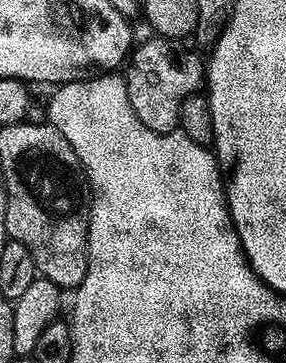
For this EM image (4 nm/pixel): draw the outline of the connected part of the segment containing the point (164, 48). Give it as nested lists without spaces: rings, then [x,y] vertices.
[[[150,35],[150,38],[140,45],[131,52],[125,66],[127,69],[124,69],[132,111],[136,111],[144,127],[163,135],[173,134],[178,129],[180,107],[184,99],[188,99],[203,88],[204,61],[202,65],[196,54],[181,49],[178,46],[181,44],[168,37]]]

